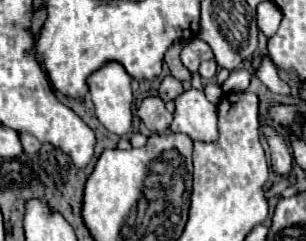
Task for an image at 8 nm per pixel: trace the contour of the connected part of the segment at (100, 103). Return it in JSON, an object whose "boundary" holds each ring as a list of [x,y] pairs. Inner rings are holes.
{"boundary":[[[108,63],[88,77],[90,97],[100,123],[118,137],[132,133],[132,87],[130,75],[120,63]]]}

